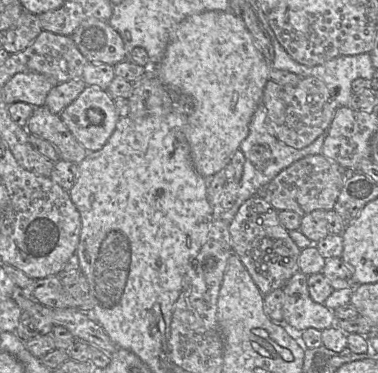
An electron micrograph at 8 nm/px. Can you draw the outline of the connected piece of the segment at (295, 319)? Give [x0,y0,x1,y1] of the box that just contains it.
[283,271,337,331]

